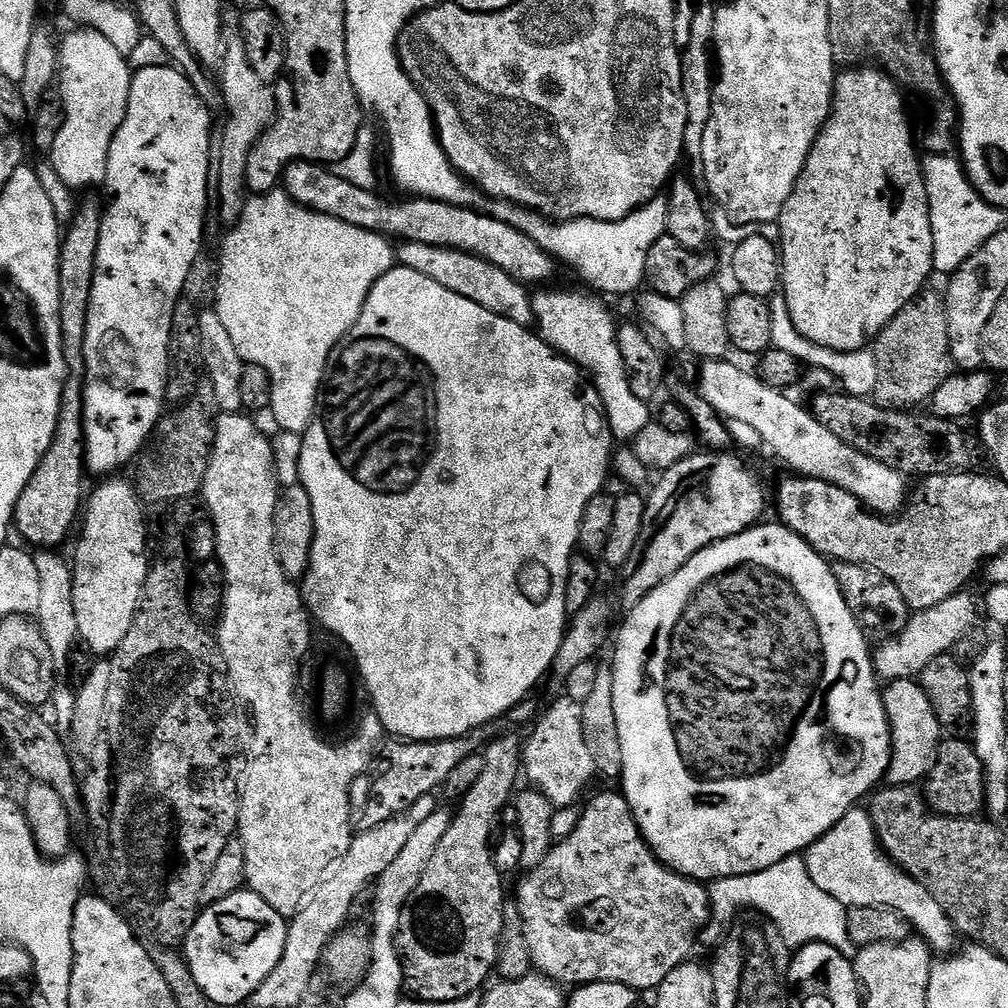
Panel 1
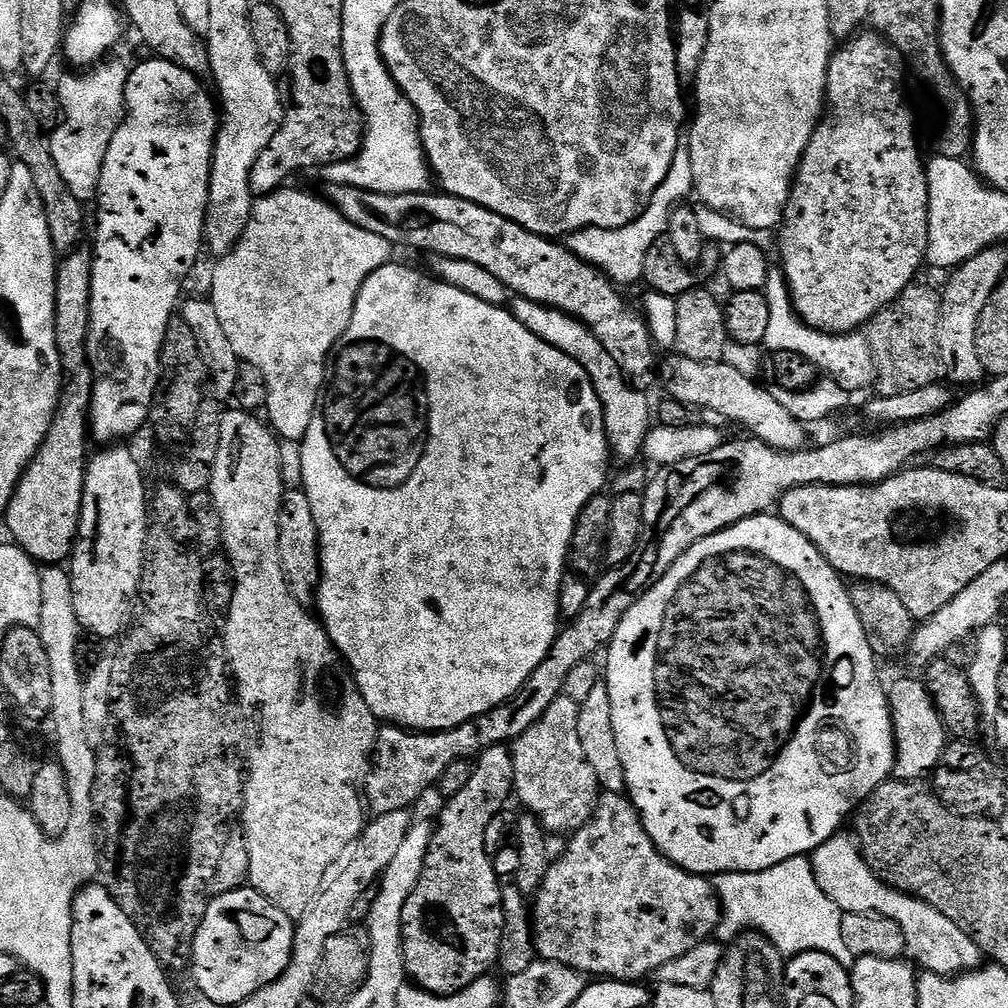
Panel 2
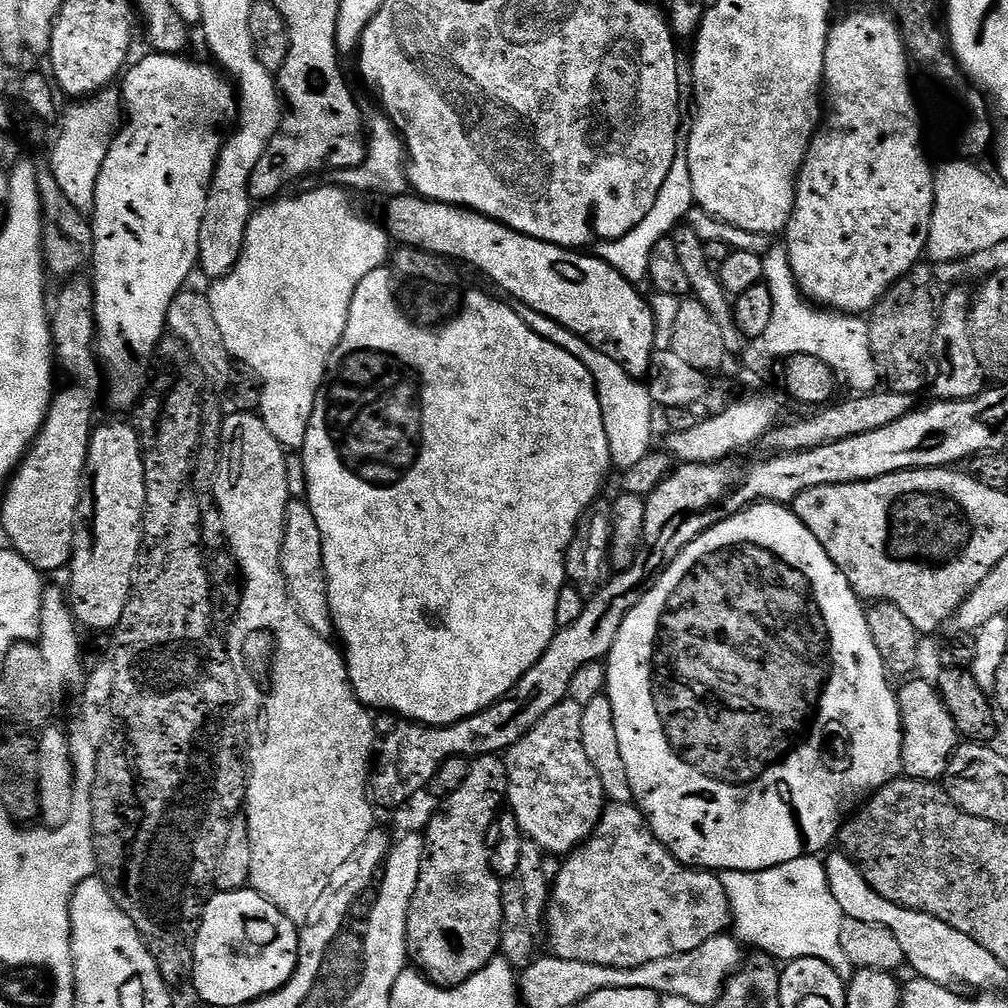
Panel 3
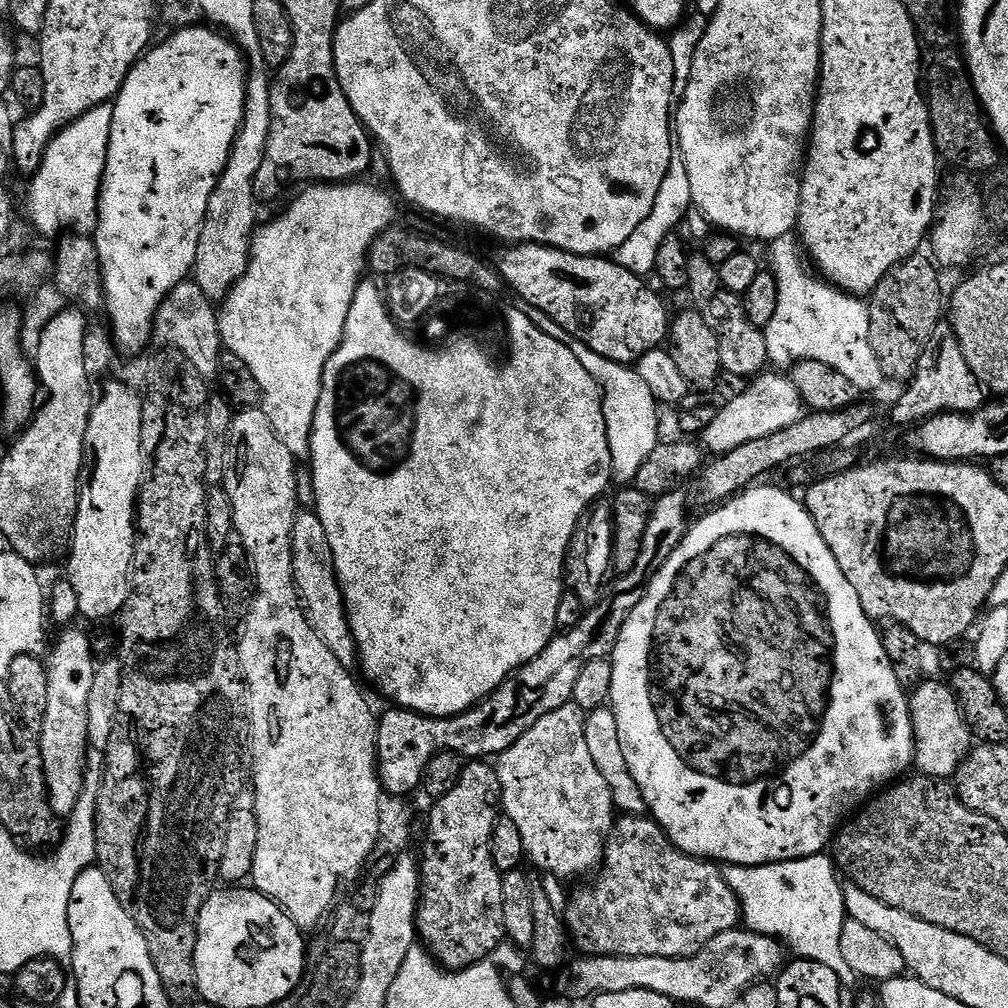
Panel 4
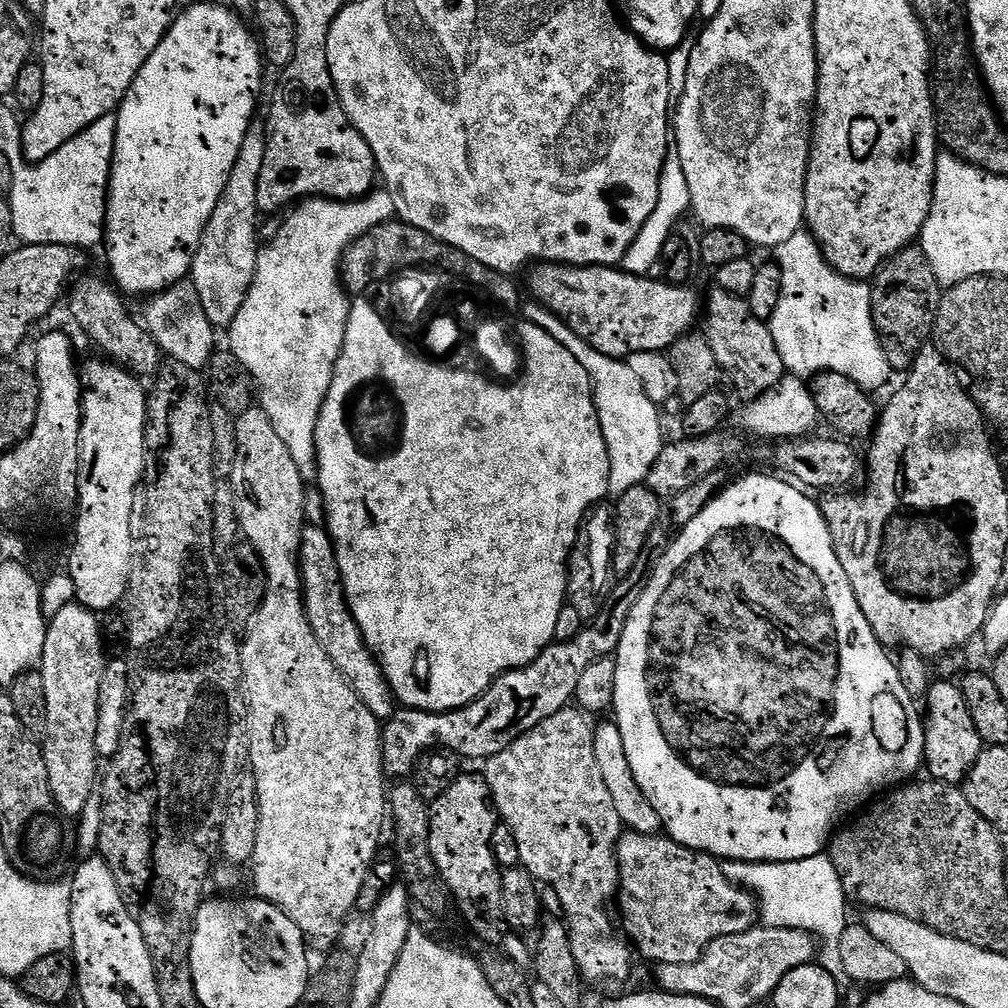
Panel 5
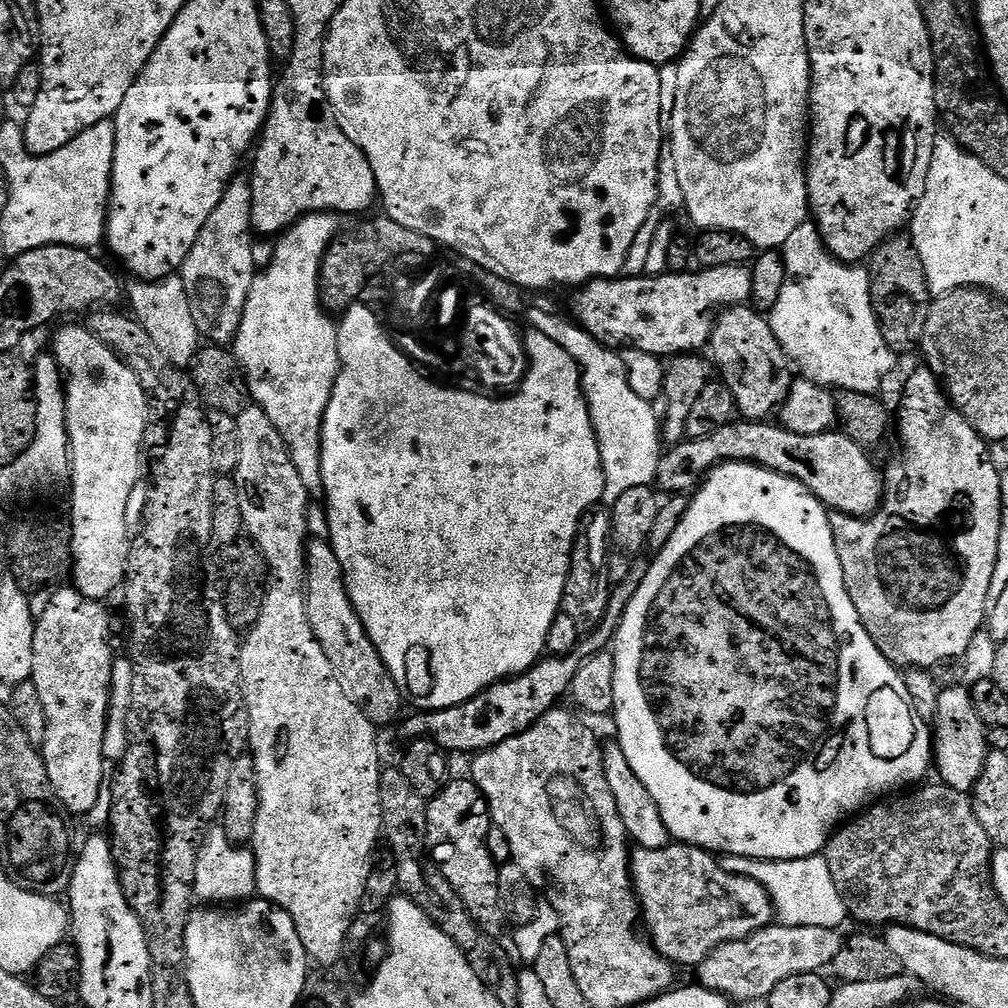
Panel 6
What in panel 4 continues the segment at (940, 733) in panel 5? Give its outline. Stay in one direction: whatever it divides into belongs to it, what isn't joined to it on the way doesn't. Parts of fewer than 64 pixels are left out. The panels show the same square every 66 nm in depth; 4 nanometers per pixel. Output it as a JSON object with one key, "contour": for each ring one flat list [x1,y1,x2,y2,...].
{"contour":[[931,678,921,680,911,689,908,709,916,743,915,771,941,782,955,777,956,771,974,747,974,737,958,706,958,698,952,692,951,683,944,681,943,684]]}

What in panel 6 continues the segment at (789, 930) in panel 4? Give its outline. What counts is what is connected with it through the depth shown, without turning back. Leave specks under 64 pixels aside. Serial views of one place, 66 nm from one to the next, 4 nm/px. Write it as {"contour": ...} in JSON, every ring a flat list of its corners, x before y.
{"contour":[[721,855,719,861,722,870,726,870,735,876,754,878,754,882,758,882,765,888,772,899,775,919,781,924,839,929,840,923,846,920,844,899,838,890,838,886,834,886,834,878,830,878,830,866,824,861,823,855,807,856,801,860,751,860,745,856]]}

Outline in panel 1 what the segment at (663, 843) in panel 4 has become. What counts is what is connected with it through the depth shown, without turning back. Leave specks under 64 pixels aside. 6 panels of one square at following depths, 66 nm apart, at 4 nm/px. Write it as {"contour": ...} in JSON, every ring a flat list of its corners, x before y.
{"contour":[[619,791,604,792,601,796,596,796,580,812,580,821,577,828,569,837,553,843,545,860,536,869,529,871,516,888,514,902,522,914,524,923,524,933,526,934,526,946,530,946,530,958,532,959,535,971,541,976,548,976,561,986,579,986,581,984,593,984,594,982,618,982,622,986,633,990,649,988,655,990,660,987,660,983,678,965,685,963,692,952,692,947,697,947,700,939,700,931,706,926,712,911,710,910,710,898,707,887,699,880,691,880,688,876,683,876,681,872,673,872,671,868,659,860,652,853,648,843,645,842,640,828,636,825,634,814,628,805,628,799]]}

